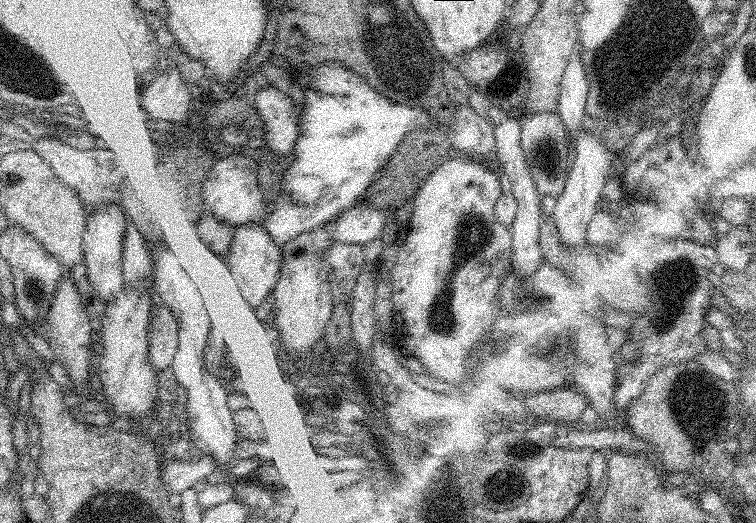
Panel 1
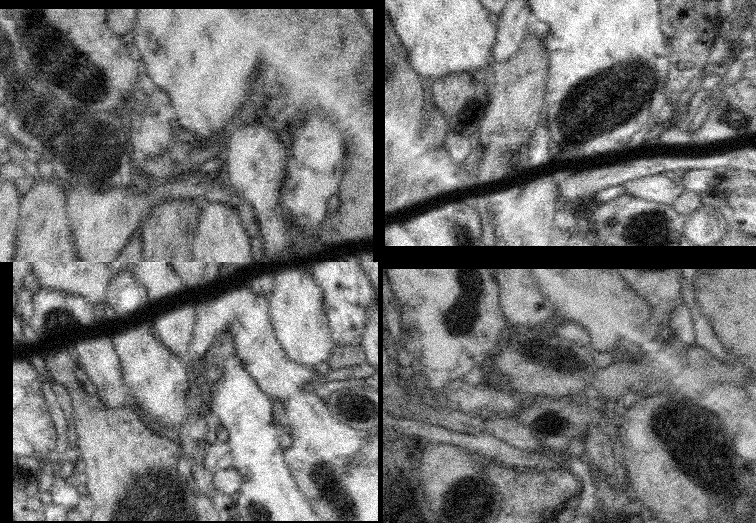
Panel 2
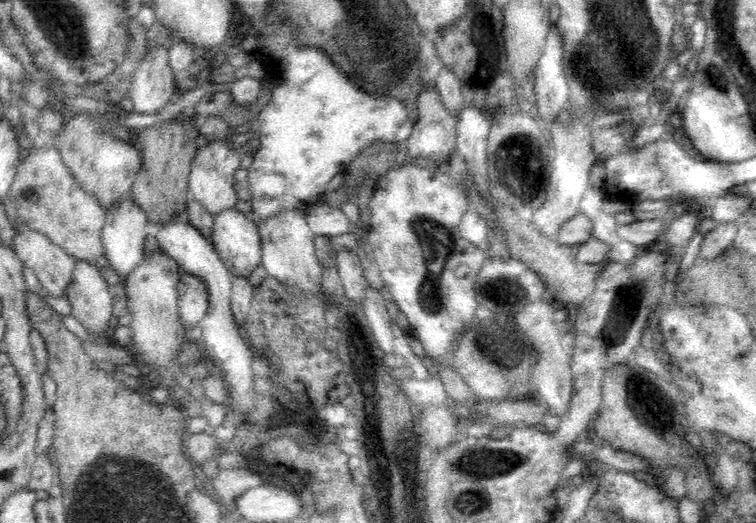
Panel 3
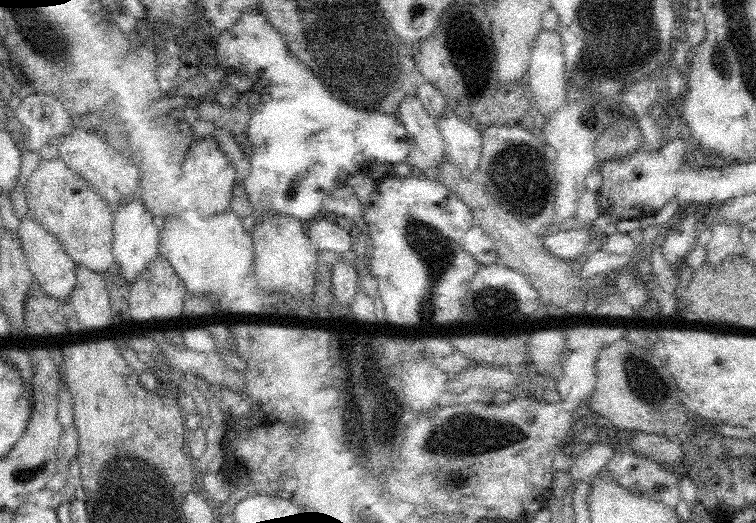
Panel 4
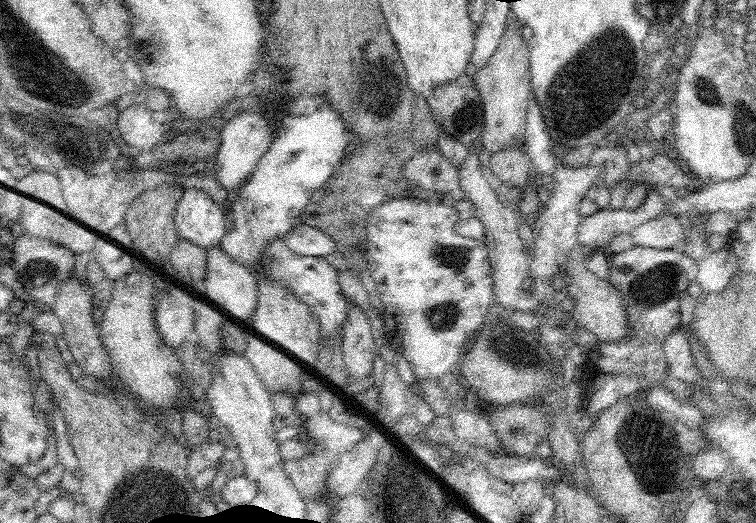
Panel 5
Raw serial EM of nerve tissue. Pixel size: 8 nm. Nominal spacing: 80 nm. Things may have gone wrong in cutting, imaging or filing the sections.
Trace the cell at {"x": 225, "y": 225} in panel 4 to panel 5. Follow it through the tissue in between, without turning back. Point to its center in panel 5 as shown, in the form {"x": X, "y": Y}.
{"x": 231, "y": 287}

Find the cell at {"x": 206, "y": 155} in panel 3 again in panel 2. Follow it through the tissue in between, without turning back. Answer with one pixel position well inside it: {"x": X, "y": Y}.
{"x": 221, "y": 245}

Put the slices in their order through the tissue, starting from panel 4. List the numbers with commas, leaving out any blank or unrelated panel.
4, 3, 1, 5, 2

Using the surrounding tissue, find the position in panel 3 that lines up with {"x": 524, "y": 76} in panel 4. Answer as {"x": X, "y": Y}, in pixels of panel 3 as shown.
{"x": 532, "y": 58}

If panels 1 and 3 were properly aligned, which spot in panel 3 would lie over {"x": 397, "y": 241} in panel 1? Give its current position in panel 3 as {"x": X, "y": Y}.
{"x": 367, "y": 239}

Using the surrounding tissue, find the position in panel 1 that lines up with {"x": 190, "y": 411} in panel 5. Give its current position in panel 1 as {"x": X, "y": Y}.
{"x": 165, "y": 441}

